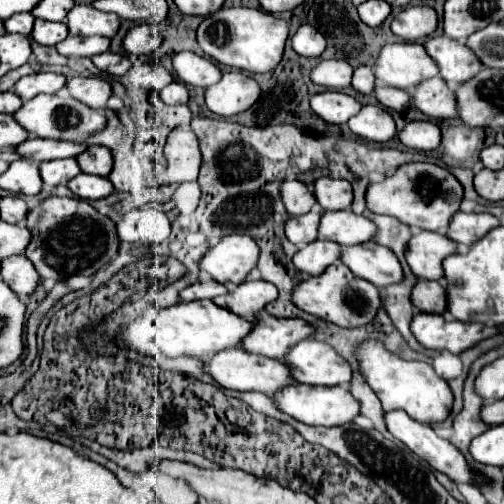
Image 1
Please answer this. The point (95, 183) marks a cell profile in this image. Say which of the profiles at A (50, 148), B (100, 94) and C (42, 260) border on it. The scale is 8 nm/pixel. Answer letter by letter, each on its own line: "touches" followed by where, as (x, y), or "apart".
A: apart
B: apart
C: touches (80, 198)

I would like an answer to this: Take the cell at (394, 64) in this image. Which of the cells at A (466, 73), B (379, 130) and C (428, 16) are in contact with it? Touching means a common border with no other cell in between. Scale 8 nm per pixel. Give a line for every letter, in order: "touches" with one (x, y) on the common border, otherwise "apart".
A: touches (431, 57)
B: apart
C: touches (410, 41)

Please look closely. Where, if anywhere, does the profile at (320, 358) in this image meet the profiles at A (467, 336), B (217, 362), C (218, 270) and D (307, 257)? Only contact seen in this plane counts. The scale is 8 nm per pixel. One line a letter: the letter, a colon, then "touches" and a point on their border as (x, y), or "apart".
A: apart
B: touches (289, 371)
C: apart
D: apart

